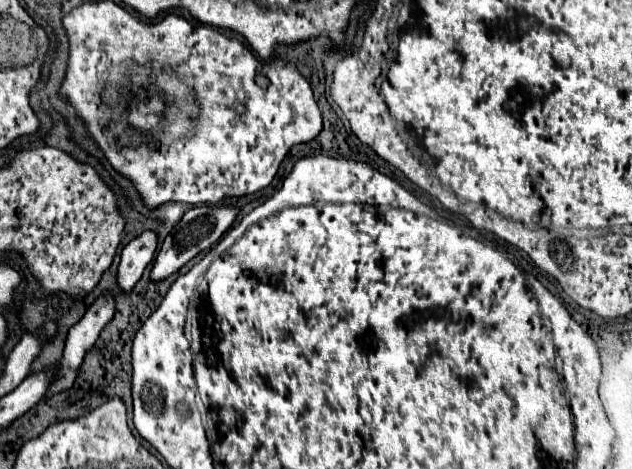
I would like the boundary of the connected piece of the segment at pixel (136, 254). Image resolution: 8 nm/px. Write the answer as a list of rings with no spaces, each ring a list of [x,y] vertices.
[[[144,231],[122,249],[122,261],[118,267],[118,285],[122,291],[130,291],[138,283],[146,265],[152,261],[156,247],[158,235],[154,231]]]

